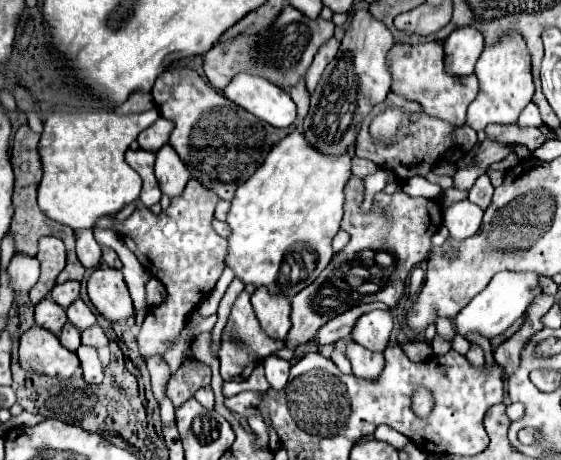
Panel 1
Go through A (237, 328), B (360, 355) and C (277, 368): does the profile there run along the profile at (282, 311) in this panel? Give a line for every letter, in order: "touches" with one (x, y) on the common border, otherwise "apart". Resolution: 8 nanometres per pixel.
A: touches (259, 322)
B: apart
C: apart

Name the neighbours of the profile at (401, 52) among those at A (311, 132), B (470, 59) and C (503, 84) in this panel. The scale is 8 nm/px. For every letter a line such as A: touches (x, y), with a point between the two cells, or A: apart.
A: touches (388, 66)
B: touches (446, 69)
C: touches (474, 97)

